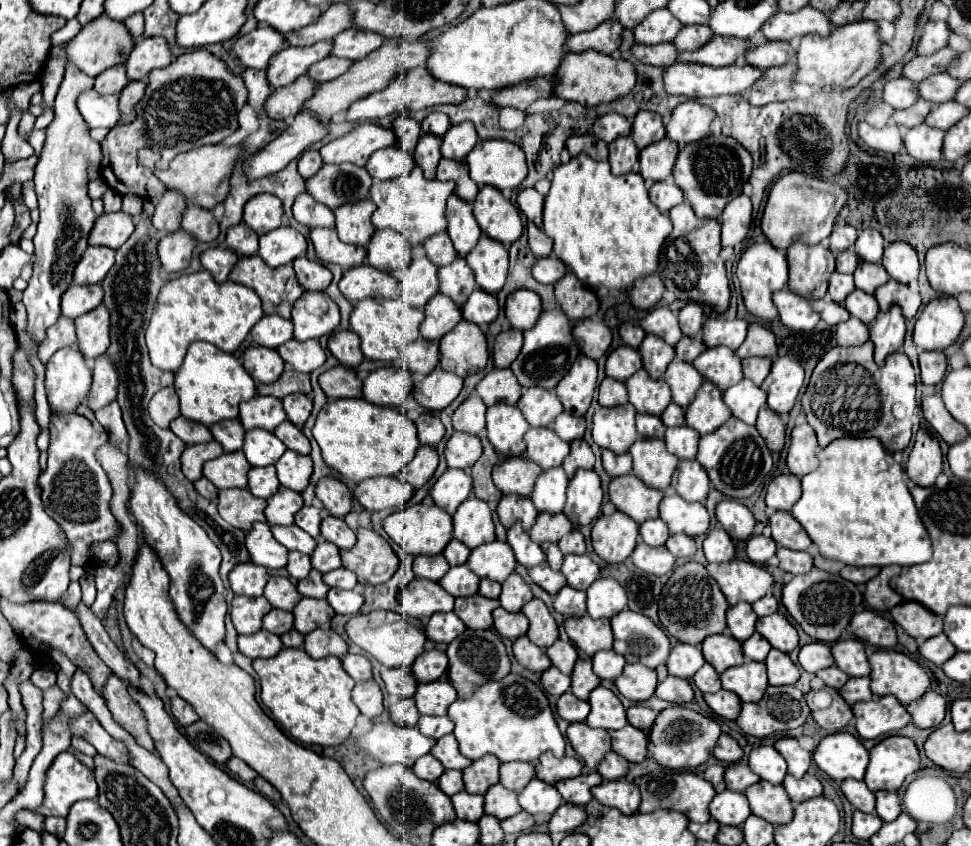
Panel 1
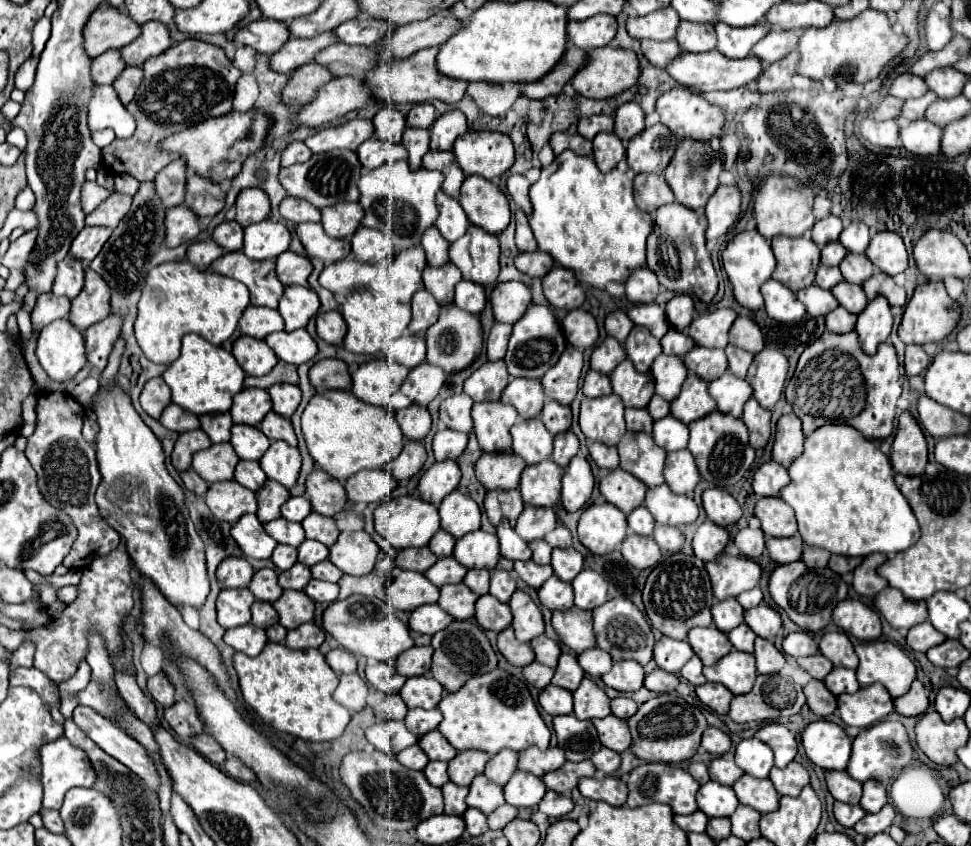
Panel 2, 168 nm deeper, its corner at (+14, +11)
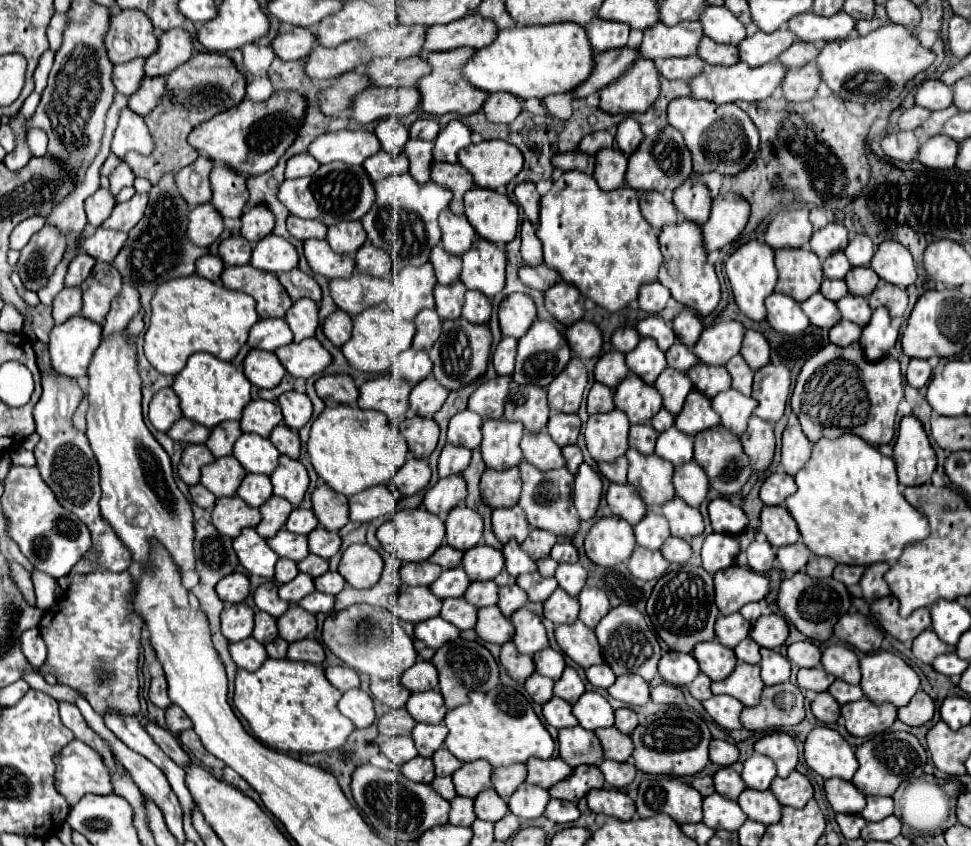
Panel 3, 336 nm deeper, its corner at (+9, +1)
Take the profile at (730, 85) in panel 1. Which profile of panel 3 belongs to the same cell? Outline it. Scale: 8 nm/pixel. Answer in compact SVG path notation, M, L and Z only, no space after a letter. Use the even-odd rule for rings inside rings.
M743 61L733 65L733 67L707 65L705 71L701 75L697 75L697 79L689 81L689 85L691 85L695 99L707 99L707 101L713 101L717 105L735 103L735 101L763 101L763 99L771 97L773 91L781 85L785 73L787 73L787 69L779 61L761 65L761 67L749 67Z

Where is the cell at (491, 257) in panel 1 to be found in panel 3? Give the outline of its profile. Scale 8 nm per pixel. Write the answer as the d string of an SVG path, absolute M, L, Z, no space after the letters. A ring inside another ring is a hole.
M481 237L473 241L473 247L461 257L463 273L461 281L467 289L483 291L493 297L505 287L505 251Z

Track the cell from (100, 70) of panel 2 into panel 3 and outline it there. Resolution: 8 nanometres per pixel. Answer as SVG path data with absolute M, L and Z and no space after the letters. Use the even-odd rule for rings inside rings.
M133 59L129 63L115 65L115 71L113 71L115 89L123 95L133 95L141 87L141 81L145 79L143 65L145 65L145 59Z

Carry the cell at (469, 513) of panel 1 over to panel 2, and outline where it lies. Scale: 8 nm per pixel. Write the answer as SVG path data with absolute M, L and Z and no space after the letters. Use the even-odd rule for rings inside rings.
M452 491L440 505L442 529L456 539L480 529L480 507L464 493Z

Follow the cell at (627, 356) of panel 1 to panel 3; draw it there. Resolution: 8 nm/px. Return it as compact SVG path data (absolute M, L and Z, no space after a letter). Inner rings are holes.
M609 351L599 357L595 365L595 379L607 387L617 387L621 379L625 379L629 369L625 367L625 355L619 351Z

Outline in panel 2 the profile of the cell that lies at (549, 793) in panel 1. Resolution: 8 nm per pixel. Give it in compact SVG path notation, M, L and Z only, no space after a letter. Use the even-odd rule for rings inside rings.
M516 771L504 785L506 803L514 807L536 807L542 801L544 793L546 785L542 783L542 779L526 771Z

